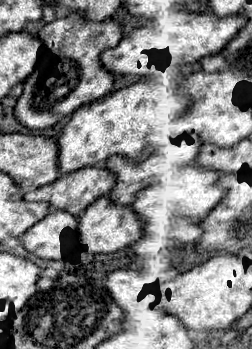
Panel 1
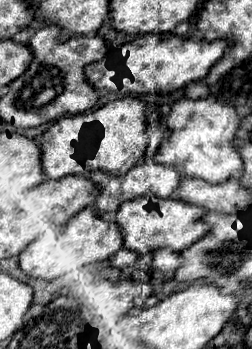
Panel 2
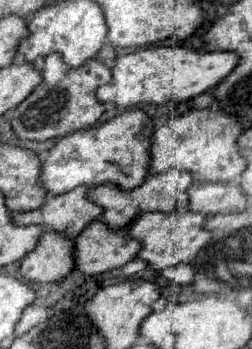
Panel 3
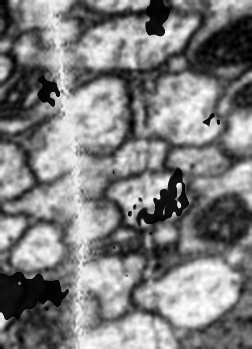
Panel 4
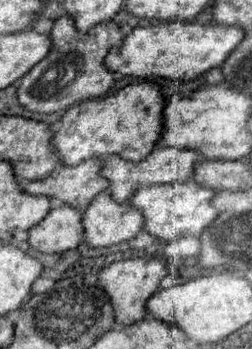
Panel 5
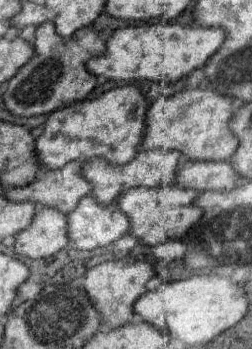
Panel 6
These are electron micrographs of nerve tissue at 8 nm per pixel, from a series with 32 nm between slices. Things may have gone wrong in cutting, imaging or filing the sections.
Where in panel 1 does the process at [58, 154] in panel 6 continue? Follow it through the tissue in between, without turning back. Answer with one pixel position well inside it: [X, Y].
[135, 122]

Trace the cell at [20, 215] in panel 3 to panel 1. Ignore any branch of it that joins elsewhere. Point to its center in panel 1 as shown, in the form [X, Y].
[76, 192]

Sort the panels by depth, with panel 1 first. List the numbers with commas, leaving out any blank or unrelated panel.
1, 2, 4, 5, 6, 3

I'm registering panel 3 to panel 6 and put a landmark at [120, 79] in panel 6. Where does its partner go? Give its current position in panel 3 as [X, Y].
[129, 102]

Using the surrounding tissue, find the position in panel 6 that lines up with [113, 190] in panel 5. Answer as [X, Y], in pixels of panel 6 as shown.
[101, 192]

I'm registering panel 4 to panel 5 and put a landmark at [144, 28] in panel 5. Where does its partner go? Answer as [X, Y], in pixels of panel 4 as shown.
[99, 24]

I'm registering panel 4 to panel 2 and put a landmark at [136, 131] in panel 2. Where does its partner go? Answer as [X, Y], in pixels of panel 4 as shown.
[124, 105]

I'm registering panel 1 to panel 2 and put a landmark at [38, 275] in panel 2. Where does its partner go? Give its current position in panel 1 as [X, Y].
[40, 255]

